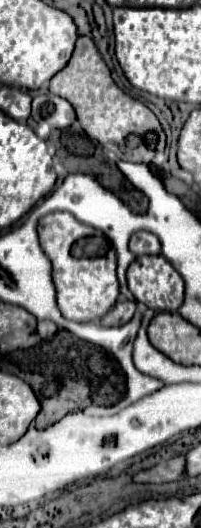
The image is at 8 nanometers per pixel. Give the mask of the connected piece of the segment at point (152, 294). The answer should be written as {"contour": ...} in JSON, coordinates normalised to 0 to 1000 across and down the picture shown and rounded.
{"contour":[[[811,481],[781,485],[682,485],[642,508],[632,508],[632,538],[652,557],[721,576],[751,587],[831,587],[831,591],[871,591],[900,572],[910,572],[910,527],[900,519],[821,492]]]}

